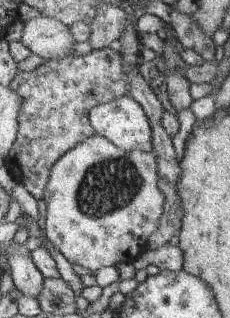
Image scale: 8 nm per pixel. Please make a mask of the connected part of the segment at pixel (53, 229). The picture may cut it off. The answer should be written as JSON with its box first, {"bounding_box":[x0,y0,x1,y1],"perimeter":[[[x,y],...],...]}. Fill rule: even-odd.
{"bounding_box":[43,135,165,270],"perimeter":[[[92,135],[84,142],[78,143],[74,148],[65,152],[50,169],[50,176],[47,180],[43,200],[46,203],[45,236],[60,252],[73,264],[80,264],[86,270],[100,270],[102,266],[117,266],[120,262],[132,263],[142,253],[148,250],[149,236],[159,227],[160,217],[163,215],[163,206],[165,204],[165,194],[159,187],[159,166],[157,156],[154,152],[145,153],[140,151],[130,151],[119,149],[108,139],[100,135]]]}

